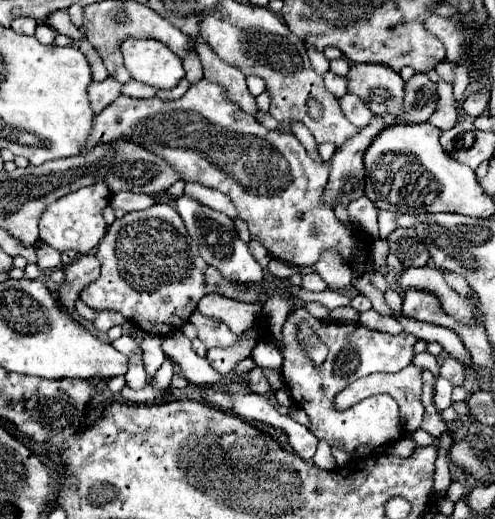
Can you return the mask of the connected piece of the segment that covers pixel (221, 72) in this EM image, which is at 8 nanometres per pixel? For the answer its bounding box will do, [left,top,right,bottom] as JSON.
[197,39,257,115]

